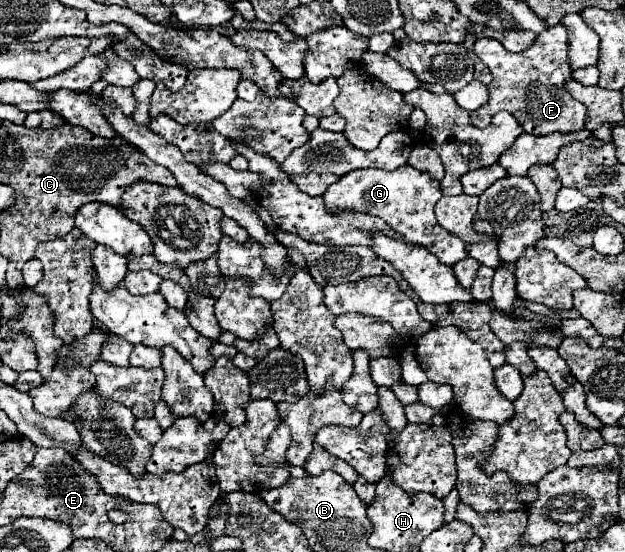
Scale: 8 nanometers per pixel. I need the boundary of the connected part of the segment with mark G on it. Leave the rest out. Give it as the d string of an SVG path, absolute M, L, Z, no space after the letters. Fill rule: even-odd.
M400 166L398 170L382 170L382 168L364 168L364 170L352 170L350 174L342 176L336 184L328 186L324 200L330 210L342 208L342 210L358 210L372 216L382 218L392 230L402 234L408 242L426 246L434 256L438 256L440 262L452 266L458 260L466 258L468 252L464 248L464 242L456 238L454 234L448 234L444 228L438 226L434 216L434 204L442 198L440 182L436 182L430 174L420 172L412 166Z

